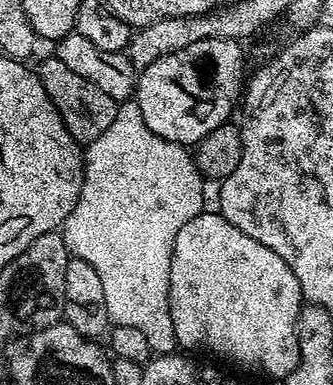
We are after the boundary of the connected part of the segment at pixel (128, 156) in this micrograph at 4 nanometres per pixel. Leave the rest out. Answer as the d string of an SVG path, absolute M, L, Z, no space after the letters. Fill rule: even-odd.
M132 99L117 104L114 123L98 139L87 142L83 154L82 195L62 226L68 252L98 271L102 295L106 295L106 311L115 324L142 331L153 354L175 354L178 346L168 310L172 248L178 231L205 208L205 178L196 170L193 154L185 146L162 139L162 135L154 135L146 127L146 119L142 119L142 111Z

